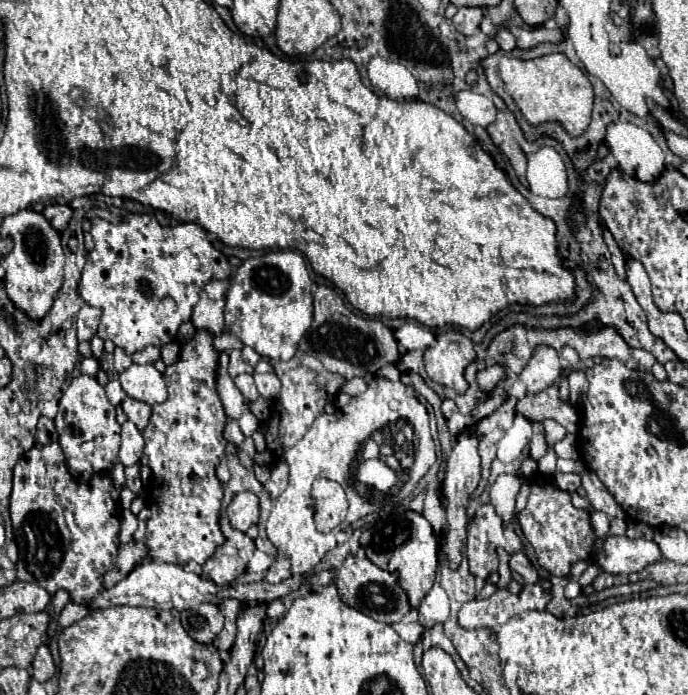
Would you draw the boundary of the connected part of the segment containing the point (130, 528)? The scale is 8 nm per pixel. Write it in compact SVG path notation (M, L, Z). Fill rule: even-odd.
M125 509L123 517L121 517L121 533L129 533L127 541L131 541L131 535L135 533L135 529L137 529L137 515L131 513L129 509Z

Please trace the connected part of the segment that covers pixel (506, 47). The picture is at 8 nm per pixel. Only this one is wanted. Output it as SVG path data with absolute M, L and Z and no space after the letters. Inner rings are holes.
M505 27L499 29L499 33L495 35L495 41L499 43L499 47L501 47L503 51L511 51L511 49L515 49L515 37L513 37L511 31L505 29Z

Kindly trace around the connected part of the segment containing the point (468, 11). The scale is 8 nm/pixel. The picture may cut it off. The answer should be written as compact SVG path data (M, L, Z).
M461 7L453 17L453 25L463 35L473 35L483 19L483 11L479 7Z

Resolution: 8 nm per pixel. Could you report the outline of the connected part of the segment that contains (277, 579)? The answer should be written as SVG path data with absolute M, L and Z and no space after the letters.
M279 555L269 567L269 571L265 573L265 579L269 583L281 583L283 579L289 579L289 577L291 577L291 565L289 565L289 559L283 555Z

